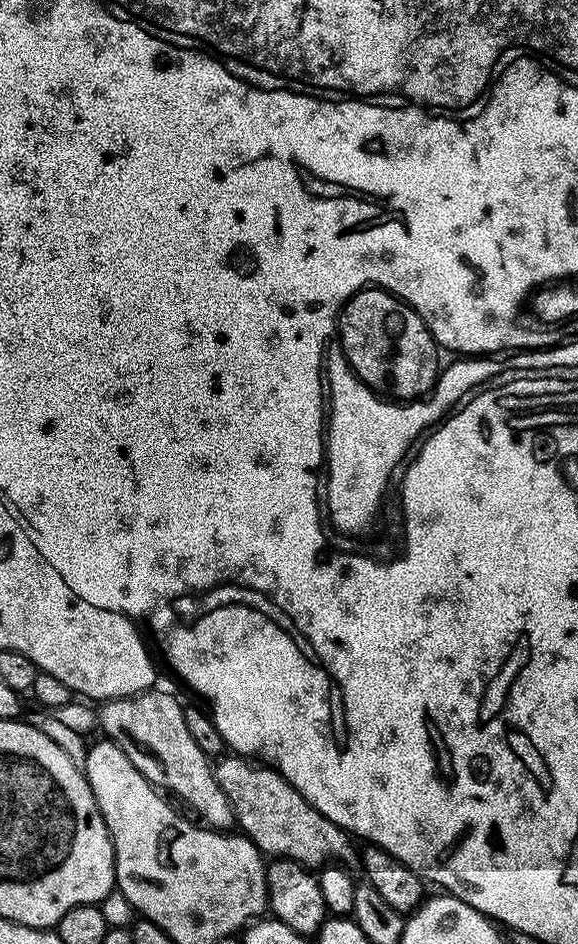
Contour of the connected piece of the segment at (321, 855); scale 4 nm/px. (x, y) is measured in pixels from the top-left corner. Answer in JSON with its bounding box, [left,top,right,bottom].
[214,754,358,870]

